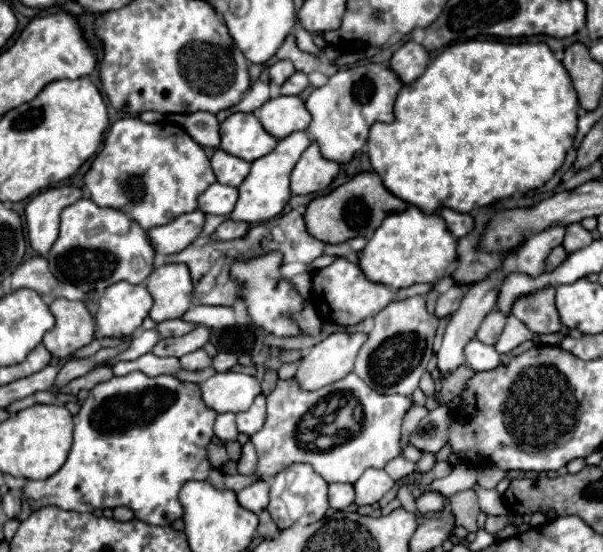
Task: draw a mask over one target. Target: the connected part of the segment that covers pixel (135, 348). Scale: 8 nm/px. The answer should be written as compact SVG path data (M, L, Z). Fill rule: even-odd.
M151 329L151 331L137 331L137 333L133 335L133 341L131 341L129 349L125 349L121 355L117 355L115 359L111 359L111 365L117 363L117 361L137 359L137 357L149 353L159 339L161 339L161 337L159 337L159 333L157 333L155 329Z

